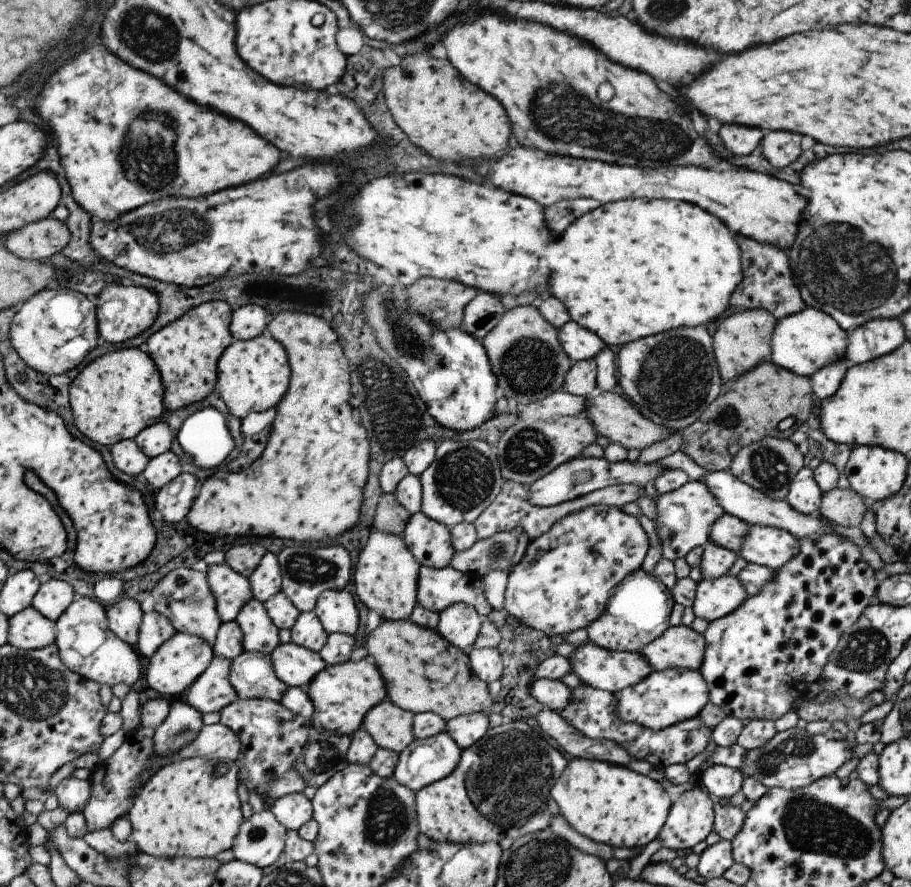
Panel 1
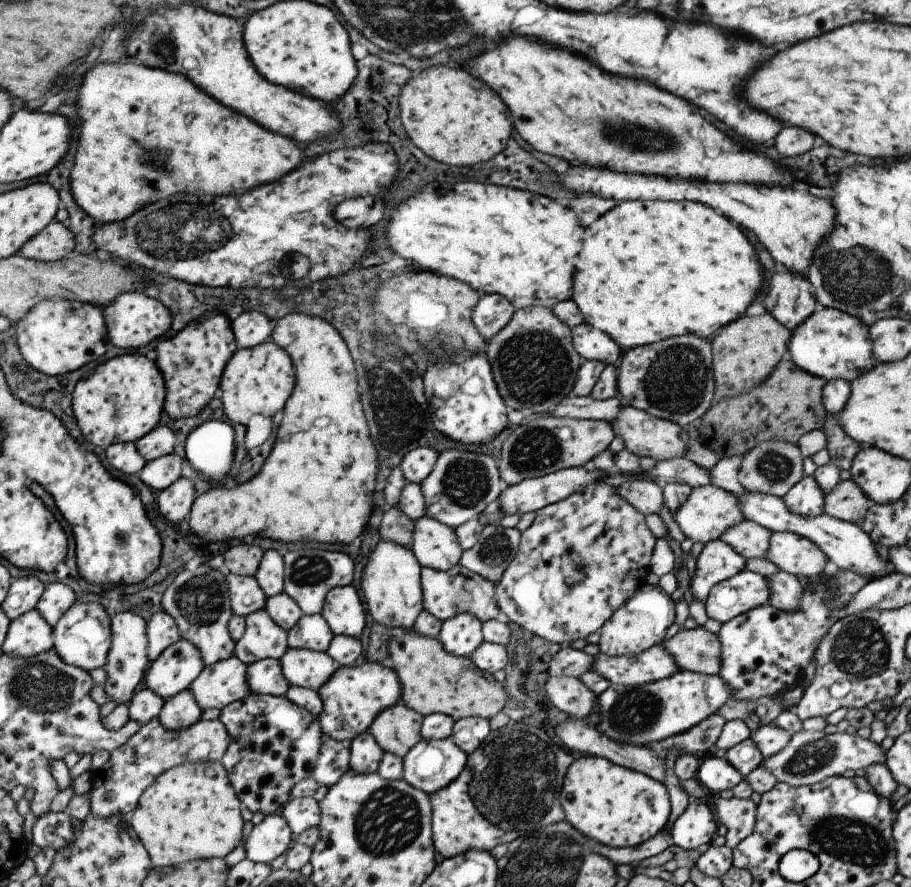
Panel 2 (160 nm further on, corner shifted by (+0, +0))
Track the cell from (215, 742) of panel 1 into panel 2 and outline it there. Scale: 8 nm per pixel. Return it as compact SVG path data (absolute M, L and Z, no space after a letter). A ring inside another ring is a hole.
M157 717L142 724L121 746L110 751L110 755L99 770L91 774L90 811L102 817L111 815L124 816L130 813L143 790L145 790L168 768L183 762L219 761L223 756L230 738L219 719L199 719L191 726L175 730L167 730Z

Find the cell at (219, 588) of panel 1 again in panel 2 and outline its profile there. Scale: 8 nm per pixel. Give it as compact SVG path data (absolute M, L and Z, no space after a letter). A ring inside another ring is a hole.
M225 572L230 609L233 615L246 617L264 608L266 594L260 589L255 578Z

